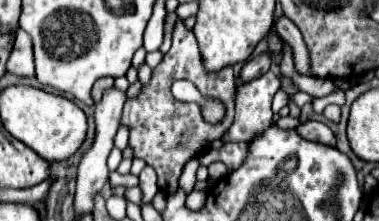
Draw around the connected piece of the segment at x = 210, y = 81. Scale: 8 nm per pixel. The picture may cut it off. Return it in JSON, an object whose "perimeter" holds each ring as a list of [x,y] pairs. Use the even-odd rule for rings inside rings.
{"perimeter":[[[178,18],[172,32],[172,48],[162,56],[162,62],[152,70],[152,78],[148,84],[142,86],[140,94],[136,98],[128,98],[124,104],[122,114],[122,126],[128,126],[130,140],[128,146],[134,152],[134,158],[144,160],[148,166],[152,166],[158,174],[158,188],[166,192],[168,196],[178,190],[178,178],[186,162],[192,158],[204,154],[210,146],[210,142],[222,138],[226,130],[232,126],[234,120],[234,94],[236,94],[236,78],[232,74],[232,68],[224,68],[220,72],[208,74],[204,72],[200,50],[196,48],[194,32],[184,26],[184,22]],[[174,80],[190,80],[204,96],[214,96],[226,104],[226,118],[212,126],[206,124],[200,116],[200,108],[194,102],[178,102],[170,86]]]}

